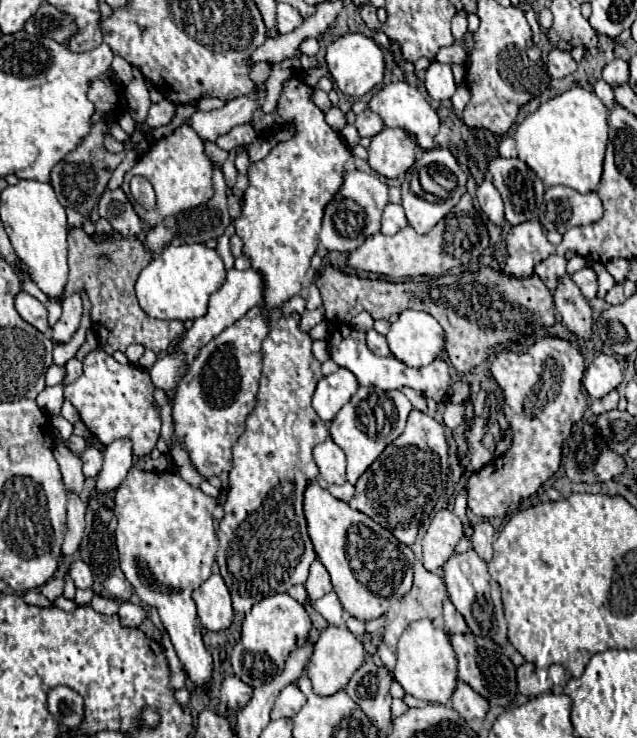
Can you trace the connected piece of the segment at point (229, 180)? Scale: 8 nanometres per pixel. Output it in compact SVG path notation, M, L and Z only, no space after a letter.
M237 148L237 150L229 151L229 156L222 166L222 171L224 174L226 184L230 189L234 186L238 175L238 171L235 167L234 161L235 154L237 154L239 150L245 150L245 148Z

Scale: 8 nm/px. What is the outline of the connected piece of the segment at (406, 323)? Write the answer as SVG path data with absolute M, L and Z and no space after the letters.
M405 310L387 332L391 354L403 364L423 368L431 364L445 346L441 324L427 312Z

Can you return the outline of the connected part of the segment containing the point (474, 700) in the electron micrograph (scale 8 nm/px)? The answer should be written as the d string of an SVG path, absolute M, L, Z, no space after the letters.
M461 682L457 684L453 696L451 696L451 706L453 710L457 710L467 722L469 720L483 720L487 710L489 710L489 702L483 696L477 696L477 692L473 692L473 688L469 688L469 684Z

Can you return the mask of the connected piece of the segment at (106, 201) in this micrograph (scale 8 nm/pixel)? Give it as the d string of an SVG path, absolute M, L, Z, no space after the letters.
M121 188L105 190L97 208L99 208L99 216L109 220L113 230L119 232L123 238L137 236L143 230L141 218L133 210L131 202L127 200L127 196Z

